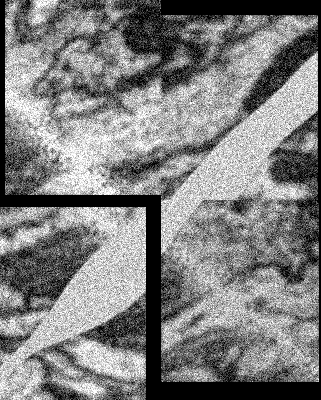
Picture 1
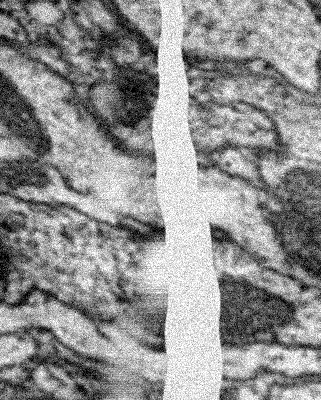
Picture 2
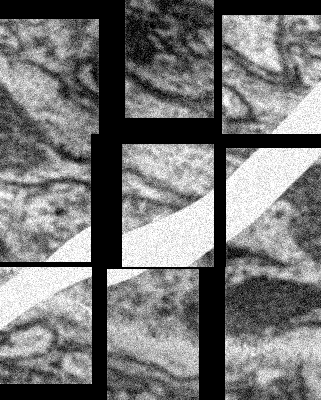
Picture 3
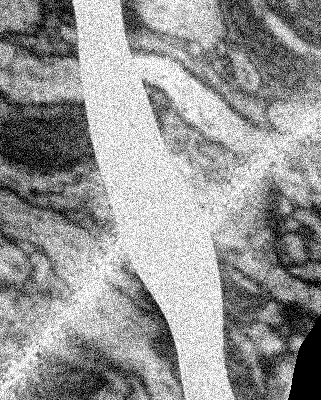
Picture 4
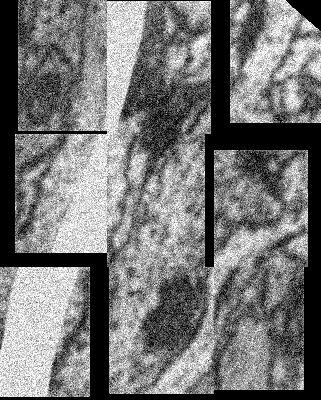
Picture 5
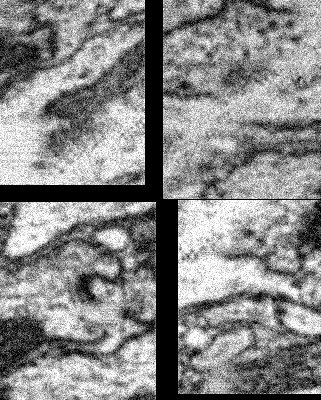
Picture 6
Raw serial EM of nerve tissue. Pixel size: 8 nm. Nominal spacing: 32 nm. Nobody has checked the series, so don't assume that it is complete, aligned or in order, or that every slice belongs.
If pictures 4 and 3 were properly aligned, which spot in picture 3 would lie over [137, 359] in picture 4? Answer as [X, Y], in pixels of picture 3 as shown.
[77, 113]

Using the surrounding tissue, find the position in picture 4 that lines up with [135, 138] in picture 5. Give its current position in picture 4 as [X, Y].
[128, 299]

